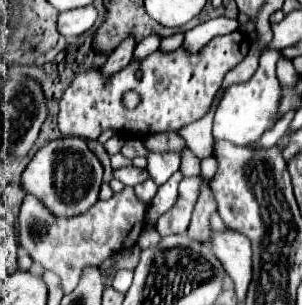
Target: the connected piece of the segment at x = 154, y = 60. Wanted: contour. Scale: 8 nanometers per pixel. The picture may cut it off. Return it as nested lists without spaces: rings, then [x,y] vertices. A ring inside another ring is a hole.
[[[231,32],[215,36],[199,52],[177,48],[173,52],[155,50],[143,60],[129,62],[123,70],[111,78],[103,78],[99,68],[85,70],[75,76],[59,102],[59,130],[65,136],[79,136],[95,140],[105,128],[119,130],[123,136],[135,136],[137,132],[165,132],[177,130],[185,124],[201,120],[219,90],[225,74],[237,66],[249,52],[249,36],[245,32]],[[141,72],[141,76],[137,76]],[[125,90],[137,90],[141,104],[135,110],[127,110],[121,104]]]

